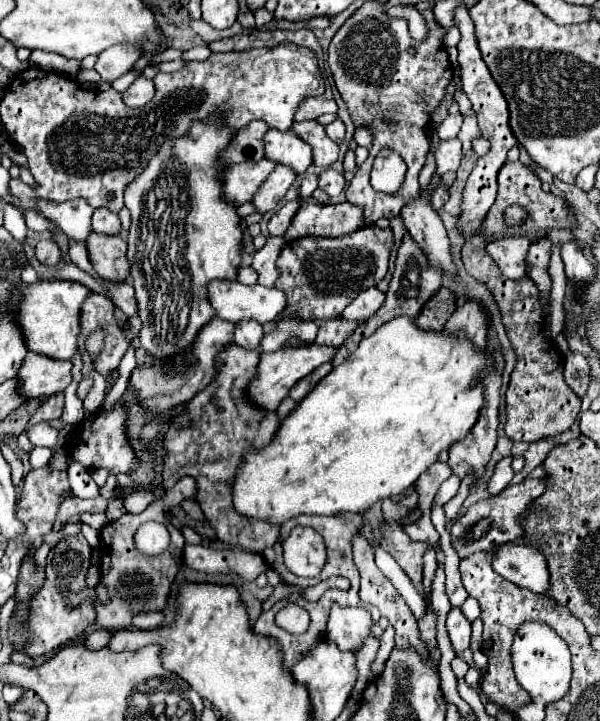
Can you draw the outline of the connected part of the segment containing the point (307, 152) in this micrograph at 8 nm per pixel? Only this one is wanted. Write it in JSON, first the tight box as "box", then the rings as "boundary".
{"box":[264,128,312,174],"boundary":[[[270,128],[264,138],[266,146],[266,158],[276,160],[282,166],[290,166],[296,170],[296,174],[304,174],[312,166],[312,148],[308,142],[298,138],[298,134],[288,128],[288,130],[276,130]]]}

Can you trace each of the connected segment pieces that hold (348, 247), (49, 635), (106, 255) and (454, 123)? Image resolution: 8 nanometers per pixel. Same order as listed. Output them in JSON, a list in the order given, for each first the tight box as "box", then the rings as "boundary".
[{"box":[276,224,392,320],"boundary":[[[376,224],[340,238],[306,236],[286,244],[278,258],[282,276],[278,278],[276,288],[286,292],[288,306],[280,318],[290,312],[304,320],[330,320],[342,316],[344,308],[358,296],[358,292],[376,286],[386,276],[392,244],[392,228],[382,230]]]},{"box":[24,536,96,660],"boundary":[[[82,536],[62,540],[62,546],[56,544],[52,548],[52,552],[48,554],[46,582],[44,582],[42,590],[36,594],[36,598],[32,600],[34,602],[32,604],[32,618],[30,618],[32,638],[24,650],[24,654],[28,654],[32,660],[46,656],[46,654],[62,648],[64,644],[76,640],[90,624],[94,624],[96,606],[92,600],[82,602],[78,606],[70,606],[64,598],[64,592],[78,594],[78,592],[88,588],[86,586],[86,574],[90,568],[90,558],[92,558],[92,548],[88,546],[88,542]]]},{"box":[86,230,130,280],"boundary":[[[92,230],[86,238],[88,258],[96,274],[104,280],[126,280],[130,276],[130,266],[126,262],[126,240],[120,234],[98,234]]]},{"box":[438,114,462,140],"boundary":[[[450,114],[450,116],[438,126],[438,136],[440,136],[440,140],[456,138],[456,134],[460,132],[460,126],[462,126],[462,114]]]}]

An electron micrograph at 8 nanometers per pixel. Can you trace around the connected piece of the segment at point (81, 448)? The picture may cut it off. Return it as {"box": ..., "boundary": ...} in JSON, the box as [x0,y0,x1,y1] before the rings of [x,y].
{"box":[68,400,140,474],"boundary":[[[118,400],[112,406],[112,410],[106,410],[104,406],[100,406],[98,412],[88,416],[78,426],[74,440],[72,440],[72,434],[70,434],[70,438],[68,438],[68,464],[80,462],[90,472],[98,470],[98,468],[106,468],[110,474],[136,472],[138,466],[140,466],[140,458],[138,458],[136,450],[132,448],[132,444],[128,440],[126,418],[128,418],[128,408],[126,408],[124,400]]]}

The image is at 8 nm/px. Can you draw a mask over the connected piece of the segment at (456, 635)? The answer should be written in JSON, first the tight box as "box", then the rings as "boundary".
{"box":[446,606,470,652],"boundary":[[[452,606],[446,618],[446,630],[448,636],[452,640],[454,652],[462,652],[464,648],[468,648],[470,644],[470,622],[466,620],[466,616],[462,614],[462,610],[458,606]]]}

